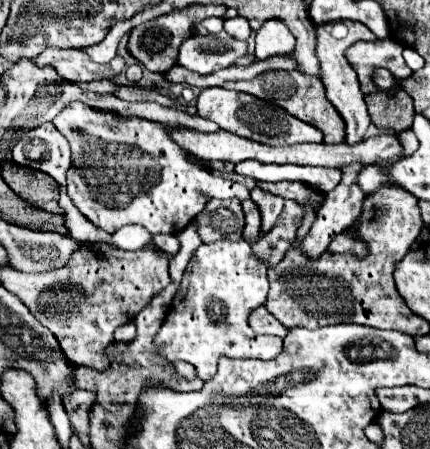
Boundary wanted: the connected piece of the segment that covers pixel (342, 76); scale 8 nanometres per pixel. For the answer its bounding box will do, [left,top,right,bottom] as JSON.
[314,20,377,144]

